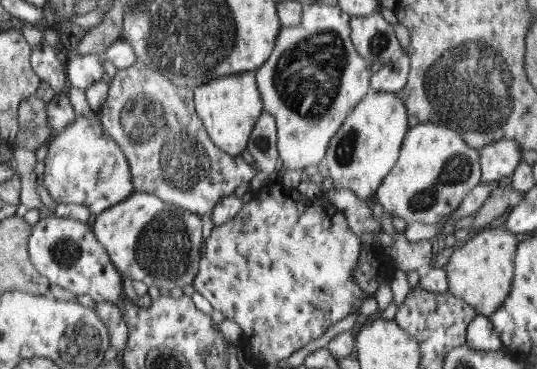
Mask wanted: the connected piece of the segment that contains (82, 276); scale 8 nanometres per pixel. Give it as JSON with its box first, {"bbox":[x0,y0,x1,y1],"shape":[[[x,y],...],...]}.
{"bbox":[28,214,121,303],"shape":[[[53,214],[37,221],[33,236],[29,236],[28,250],[33,252],[33,265],[51,284],[57,284],[73,294],[87,294],[96,303],[115,303],[121,296],[121,276],[112,264],[107,249],[93,234],[91,226],[79,220],[55,217]]]}

